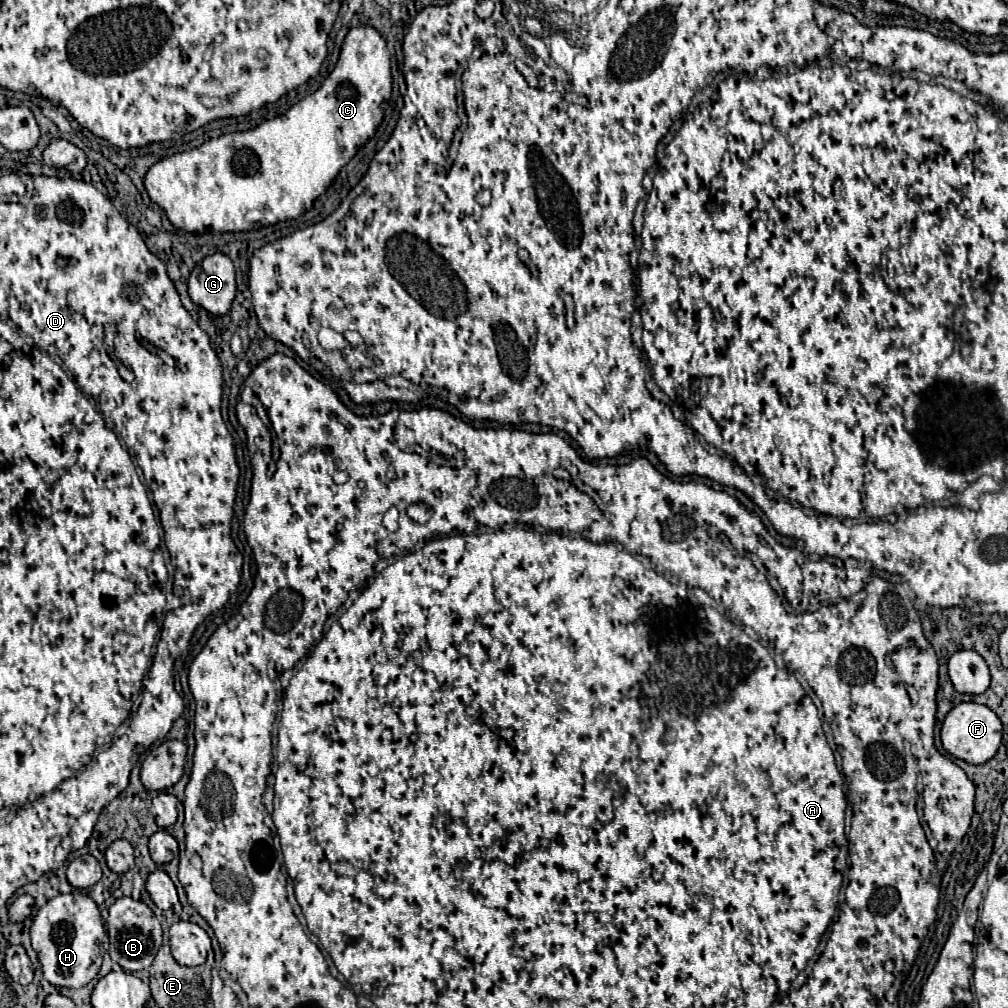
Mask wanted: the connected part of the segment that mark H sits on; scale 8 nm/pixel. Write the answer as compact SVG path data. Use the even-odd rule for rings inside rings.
M70 892L48 900L34 916L30 936L32 936L32 948L36 950L38 960L42 964L44 978L50 984L66 988L82 988L96 978L102 964L98 938L106 936L106 932L100 910L90 896L84 896L80 892Z

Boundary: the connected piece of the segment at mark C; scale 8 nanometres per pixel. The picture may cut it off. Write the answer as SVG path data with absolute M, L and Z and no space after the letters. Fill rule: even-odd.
M372 26L352 28L344 40L336 68L314 94L294 104L284 116L266 120L254 130L224 134L200 148L156 162L144 176L146 192L166 212L172 226L190 234L204 234L206 230L250 232L282 220L294 220L312 208L314 200L328 190L356 150L374 136L384 118L384 102L390 96L390 52L384 38Z

